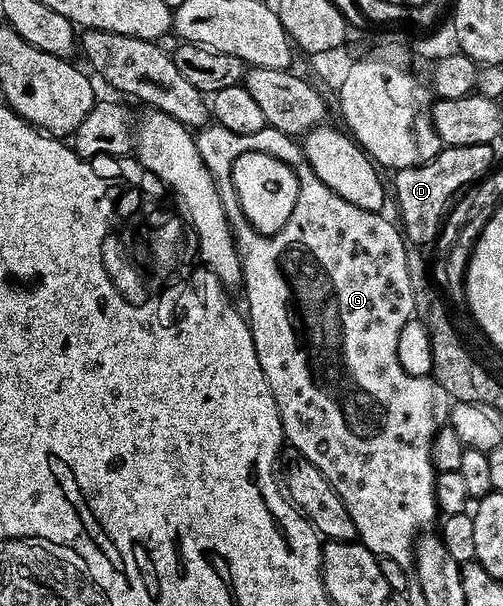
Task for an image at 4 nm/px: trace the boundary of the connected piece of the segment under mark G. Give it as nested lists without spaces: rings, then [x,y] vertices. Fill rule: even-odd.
[[[216,124],[202,126],[196,131],[197,147],[199,156],[203,156],[203,164],[211,172],[215,184],[219,188],[219,196],[223,200],[223,210],[227,212],[229,228],[233,232],[233,238],[237,242],[237,251],[241,253],[241,282],[245,286],[245,302],[249,305],[247,309],[247,321],[249,331],[255,344],[255,352],[259,356],[259,364],[263,368],[263,376],[275,396],[275,404],[279,408],[281,426],[285,429],[285,442],[293,445],[297,449],[296,453],[305,458],[331,484],[331,488],[343,500],[351,520],[355,520],[357,538],[362,546],[376,552],[381,558],[395,560],[395,564],[406,568],[412,567],[415,562],[415,549],[413,545],[417,542],[417,537],[424,530],[434,529],[439,518],[439,507],[437,504],[437,474],[433,465],[433,439],[437,436],[437,431],[446,425],[449,420],[451,409],[451,394],[445,390],[436,378],[420,378],[411,376],[403,372],[403,364],[399,364],[397,349],[399,348],[399,332],[403,324],[407,324],[409,319],[414,317],[413,289],[411,288],[411,276],[407,272],[407,252],[405,251],[406,239],[402,231],[396,225],[393,226],[384,217],[384,213],[375,210],[364,210],[355,208],[343,196],[331,192],[319,176],[309,166],[305,159],[305,152],[302,143],[294,135],[279,132],[273,126],[266,124],[259,128],[259,132],[231,132],[231,128],[223,128]],[[243,152],[263,152],[283,160],[283,164],[292,166],[295,176],[299,180],[299,196],[295,200],[295,212],[291,212],[291,220],[279,232],[274,234],[261,234],[250,222],[245,219],[245,214],[239,204],[239,196],[235,192],[233,183],[233,165]]]

